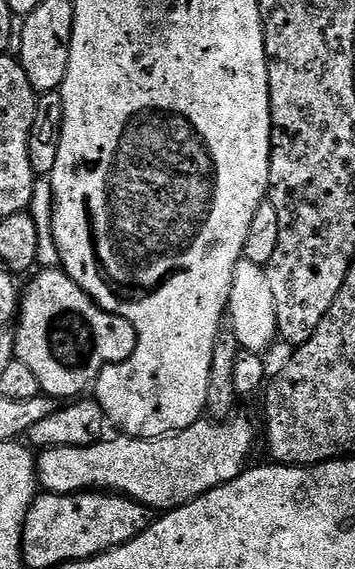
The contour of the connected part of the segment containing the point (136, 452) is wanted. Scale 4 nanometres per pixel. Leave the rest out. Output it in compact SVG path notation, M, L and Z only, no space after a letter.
M231 415L226 418L227 421L224 425L218 425L215 421L207 421L208 419L200 419L194 421L190 427L187 429L182 429L179 433L172 433L169 437L129 437L126 435L115 435L115 437L110 441L110 439L104 439L96 443L95 445L90 445L89 447L53 447L52 449L42 450L37 457L37 481L40 486L44 485L44 490L47 493L61 493L64 495L70 495L72 493L85 493L88 491L106 491L109 493L117 493L125 497L131 498L133 501L139 502L140 505L147 506L148 510L151 511L166 511L168 509L176 509L182 505L187 505L195 497L200 497L205 495L209 491L216 489L218 485L224 485L229 483L233 479L237 479L242 475L243 470L248 468L249 461L247 461L247 456L251 453L251 448L255 445L255 425L247 417L235 417L236 415Z

